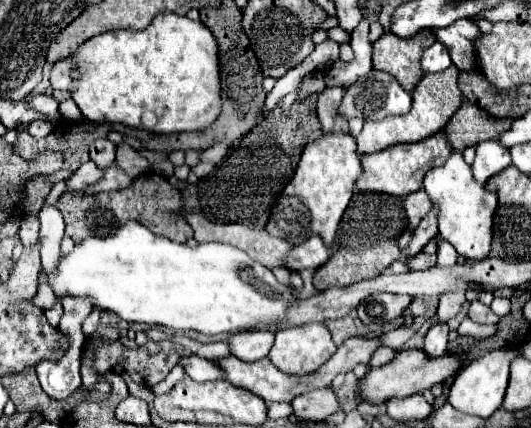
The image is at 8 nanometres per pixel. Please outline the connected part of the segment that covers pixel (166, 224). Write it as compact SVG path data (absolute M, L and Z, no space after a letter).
M138 176L130 188L116 192L100 192L94 196L64 194L60 196L56 208L64 214L66 234L74 242L82 242L88 236L110 236L114 234L114 226L122 226L126 220L136 220L156 236L166 236L176 242L186 242L188 238L192 238L192 228L188 226L188 222L172 214L174 210L182 208L180 190L162 176Z

